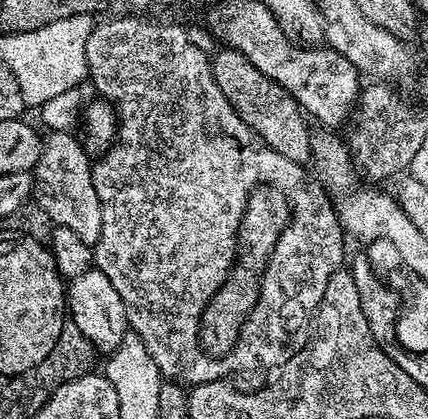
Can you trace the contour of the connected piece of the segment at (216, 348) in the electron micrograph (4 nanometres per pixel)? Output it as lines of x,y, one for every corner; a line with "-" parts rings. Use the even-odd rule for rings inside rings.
247,196
246,208
242,210
242,222
238,228
238,252
234,266
230,268
226,282
218,288
216,295
206,304
206,312
202,314
200,340
203,349
211,357
222,357
233,349
238,336
242,333
242,325
254,310
258,301
258,292
262,286
262,272
270,262
278,237
286,227
292,209
282,197

